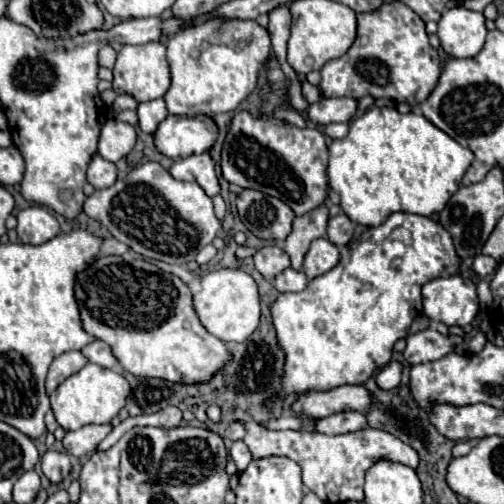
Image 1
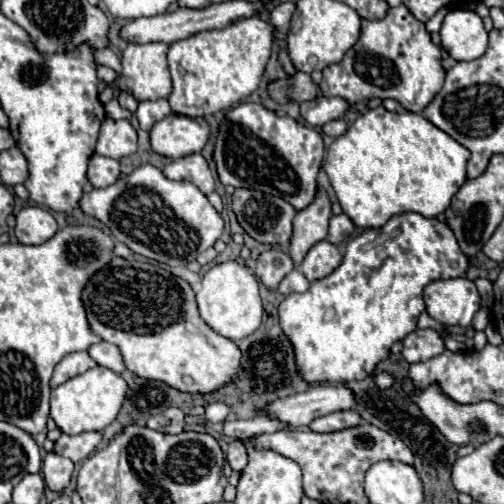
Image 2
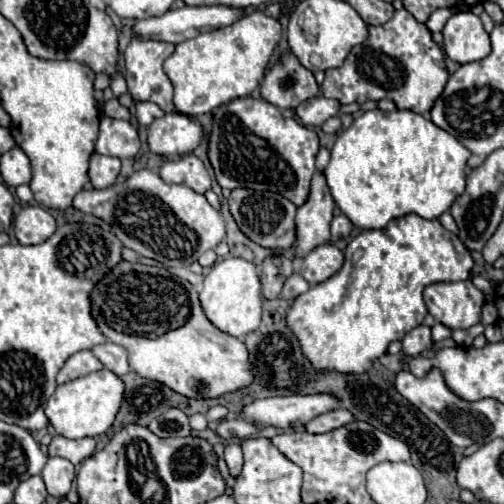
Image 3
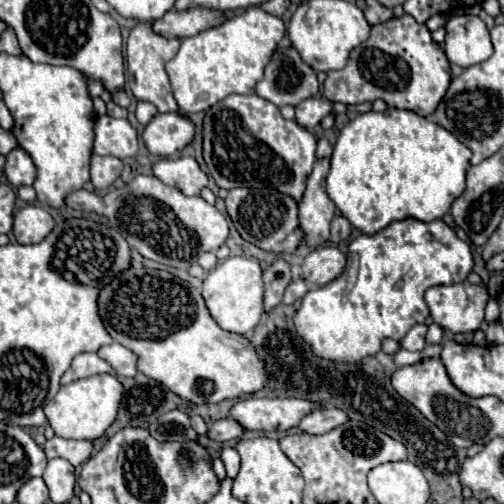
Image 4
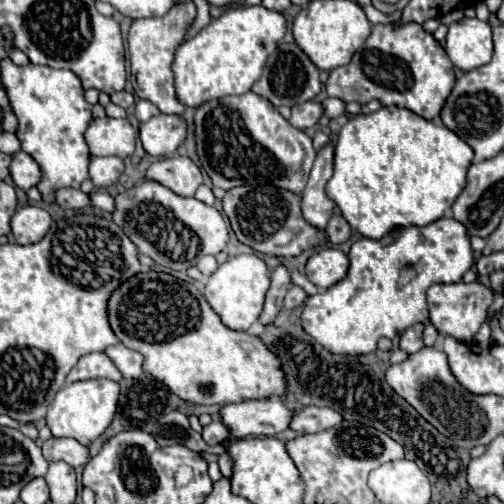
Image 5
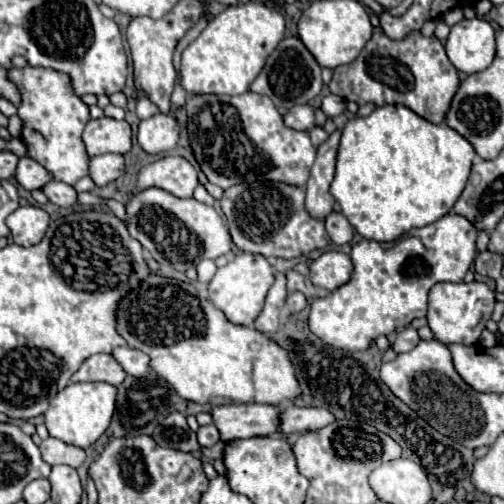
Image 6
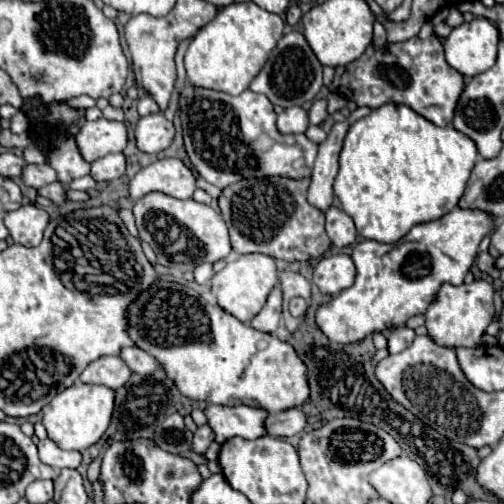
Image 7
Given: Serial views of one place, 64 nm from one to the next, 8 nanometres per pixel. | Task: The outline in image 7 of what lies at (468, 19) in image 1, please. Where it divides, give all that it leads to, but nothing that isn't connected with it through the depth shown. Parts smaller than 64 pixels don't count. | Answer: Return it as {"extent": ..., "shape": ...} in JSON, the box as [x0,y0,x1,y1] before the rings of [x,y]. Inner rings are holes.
{"extent":[444,18,498,76],"shape":[[[474,18],[452,28],[444,42],[446,60],[462,76],[476,76],[496,62],[498,40],[498,28],[490,20]]]}

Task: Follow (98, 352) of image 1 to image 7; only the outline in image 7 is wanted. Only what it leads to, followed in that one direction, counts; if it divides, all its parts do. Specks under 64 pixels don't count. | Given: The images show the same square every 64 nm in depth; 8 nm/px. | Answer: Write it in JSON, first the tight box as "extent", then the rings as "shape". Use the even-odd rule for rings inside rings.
{"extent":[118,346,158,376],"shape":[[[136,346],[122,348],[118,356],[126,362],[126,366],[128,366],[132,372],[136,372],[136,374],[140,374],[140,376],[148,376],[148,374],[152,374],[154,370],[158,370],[156,358],[148,356],[148,352],[144,352],[144,350],[136,348]]]}

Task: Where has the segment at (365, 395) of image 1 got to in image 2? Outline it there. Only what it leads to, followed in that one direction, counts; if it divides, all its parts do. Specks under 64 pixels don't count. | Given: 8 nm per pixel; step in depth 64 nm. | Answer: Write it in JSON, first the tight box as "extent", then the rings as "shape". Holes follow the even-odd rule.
{"extent":[268,384,356,428],"shape":[[[318,384],[306,388],[306,392],[272,402],[268,406],[268,414],[290,424],[290,428],[302,428],[308,426],[314,418],[338,410],[352,410],[354,406],[356,396],[350,388],[340,384]]]}

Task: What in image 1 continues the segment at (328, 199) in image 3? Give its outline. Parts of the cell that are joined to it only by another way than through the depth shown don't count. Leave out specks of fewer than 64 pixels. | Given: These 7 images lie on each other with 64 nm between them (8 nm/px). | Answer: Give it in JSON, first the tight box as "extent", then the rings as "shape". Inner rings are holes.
{"extent":[284,206,328,270],"shape":[[[320,206],[310,214],[294,218],[292,232],[284,240],[284,252],[290,256],[294,270],[302,270],[302,262],[310,248],[310,242],[314,238],[320,238],[326,234],[326,224],[328,224],[328,208],[326,206]]]}

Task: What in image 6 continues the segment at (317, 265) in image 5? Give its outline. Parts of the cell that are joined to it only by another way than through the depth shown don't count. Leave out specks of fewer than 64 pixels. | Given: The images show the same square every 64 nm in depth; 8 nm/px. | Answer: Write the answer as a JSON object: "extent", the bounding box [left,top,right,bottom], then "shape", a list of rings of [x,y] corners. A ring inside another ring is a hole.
{"extent":[310,250,352,292],"shape":[[[328,250],[310,264],[312,284],[328,292],[336,290],[340,284],[346,284],[348,276],[352,276],[352,260],[344,252]]]}

